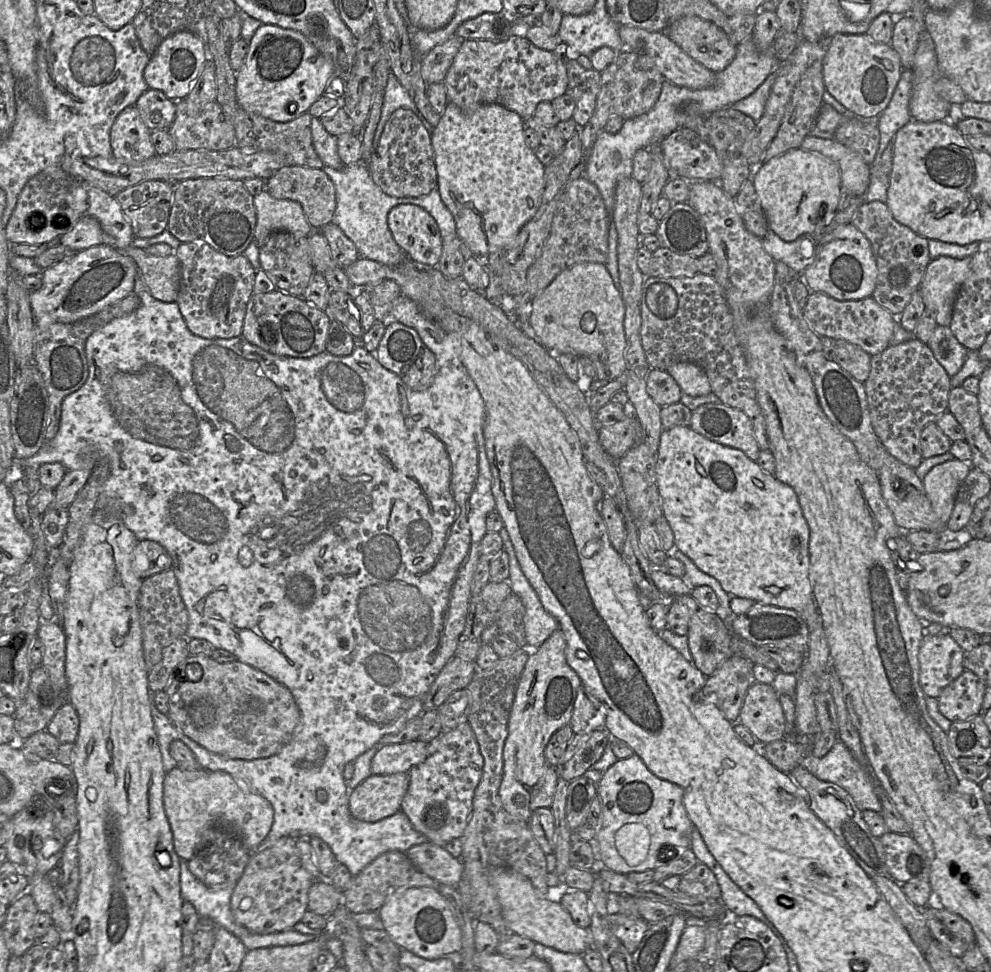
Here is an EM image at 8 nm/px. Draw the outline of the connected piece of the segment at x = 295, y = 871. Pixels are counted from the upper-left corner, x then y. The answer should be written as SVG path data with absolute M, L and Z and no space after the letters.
M281 837L262 851L251 851L230 898L233 919L256 934L291 929L301 922L307 910L308 892L314 880L302 866L296 838Z

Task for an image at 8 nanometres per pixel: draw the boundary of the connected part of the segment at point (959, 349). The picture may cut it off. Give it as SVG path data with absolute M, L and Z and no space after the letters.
M938 325L927 345L950 377L959 372L969 352L948 326Z

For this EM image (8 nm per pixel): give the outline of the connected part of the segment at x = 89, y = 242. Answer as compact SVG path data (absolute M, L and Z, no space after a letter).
M86 214L70 232L62 235L60 240L61 245L69 247L75 252L102 244L115 246L113 238L102 230L99 222Z

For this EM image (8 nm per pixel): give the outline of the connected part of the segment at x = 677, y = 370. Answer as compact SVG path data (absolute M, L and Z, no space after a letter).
M676 363L671 365L666 372L673 377L681 391L691 397L706 396L711 393L705 372L696 364Z

